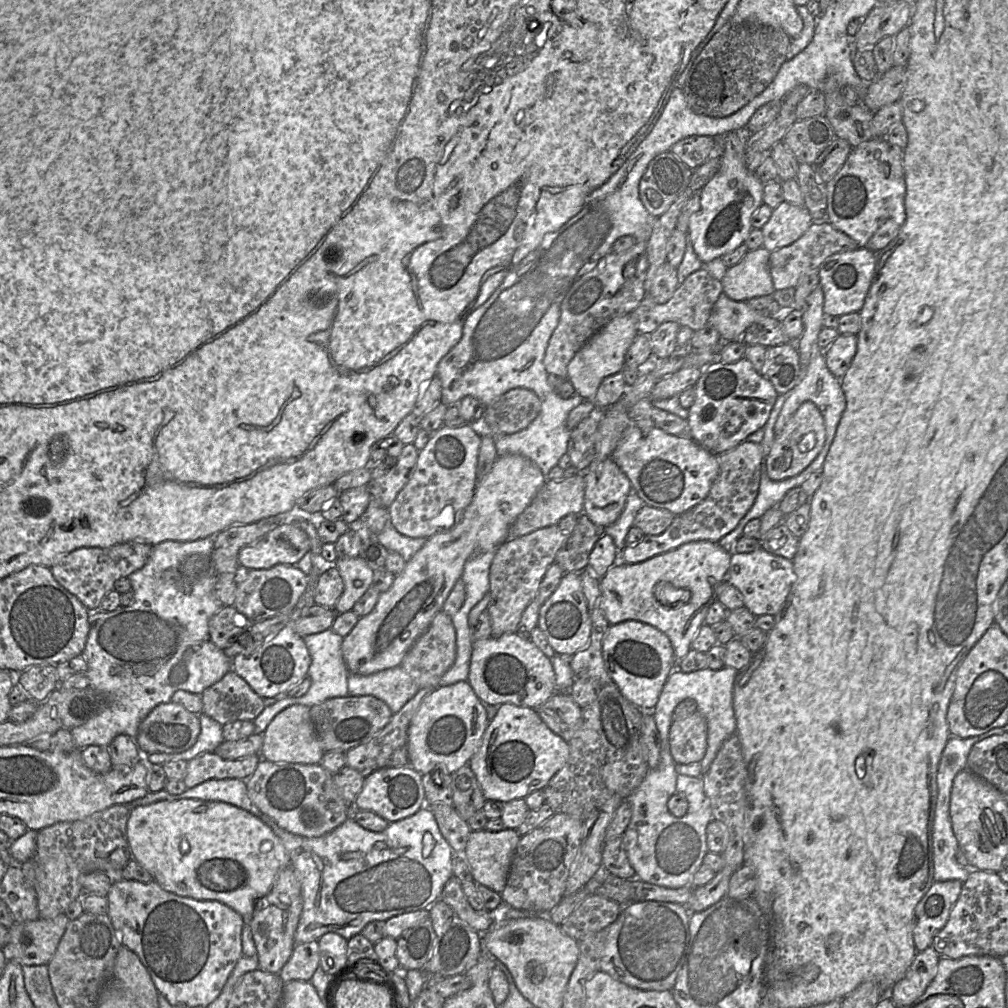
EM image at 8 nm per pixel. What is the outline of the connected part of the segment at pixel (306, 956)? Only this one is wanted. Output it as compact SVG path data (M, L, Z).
M317 940L296 944L291 957L282 967L279 976L284 983L292 980L310 981L320 966L320 949Z

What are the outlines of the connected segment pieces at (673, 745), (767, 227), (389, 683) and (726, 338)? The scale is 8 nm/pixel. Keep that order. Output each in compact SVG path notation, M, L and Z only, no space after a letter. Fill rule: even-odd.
M695 711L690 716L673 721L669 731L669 748L675 763L700 762L707 747L707 723Z
M783 201L761 228L763 247L769 252L788 246L799 239L811 226L813 219L808 209Z
M400 666L370 675L349 673L348 696L371 695L384 701L392 713L398 712L419 690L412 677Z
M722 292L713 306L708 323L715 327L724 342L733 342L741 341L747 327L762 317L770 317L768 310L754 310L746 302L734 301Z

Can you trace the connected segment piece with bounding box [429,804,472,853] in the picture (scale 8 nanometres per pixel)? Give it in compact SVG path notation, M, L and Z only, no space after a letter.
M436 804L429 806L437 825L455 853L464 853L472 832L453 805Z

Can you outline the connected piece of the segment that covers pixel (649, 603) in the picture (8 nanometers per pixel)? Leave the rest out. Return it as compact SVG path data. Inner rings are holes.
M695 541L646 561L627 564L622 560L621 551L618 551L615 564L599 580L606 619L611 625L635 620L657 628L669 638L675 659L679 662L692 649L692 641L705 624L709 607L717 600L717 587L726 581L731 554L718 543ZM659 582L688 590L690 600L682 605L672 604L673 607L662 605L654 595L654 588Z

